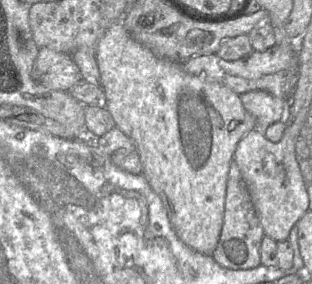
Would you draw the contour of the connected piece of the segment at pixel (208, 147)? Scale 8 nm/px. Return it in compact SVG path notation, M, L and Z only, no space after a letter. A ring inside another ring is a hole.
M121 18L113 22L98 41L95 47L95 59L100 74L100 87L105 95L105 108L111 114L116 127L118 127L134 142L135 150L139 154L142 164L141 174L146 178L151 189L161 199L176 235L191 249L205 255L213 255L223 226L225 197L230 164L234 158L234 153L239 141L248 132L257 128L255 118L244 108L240 95L232 91L230 88L219 83L205 81L197 76L191 75L183 69L183 63L177 63L160 58L150 49L136 42L124 28Z

